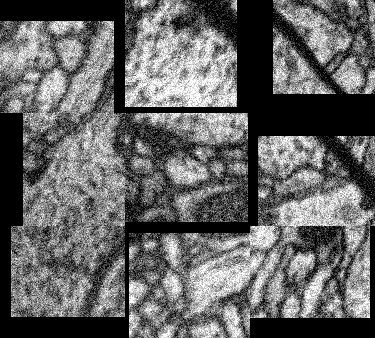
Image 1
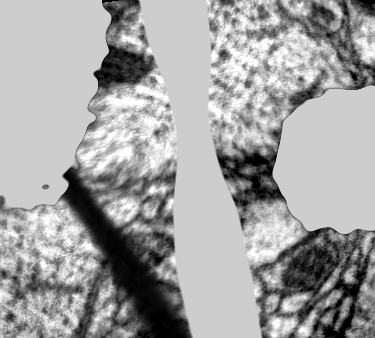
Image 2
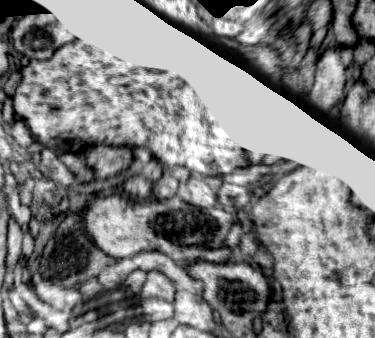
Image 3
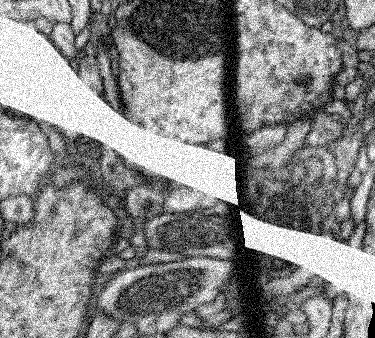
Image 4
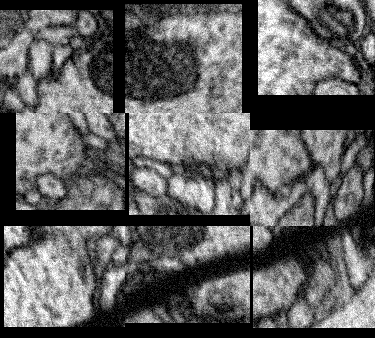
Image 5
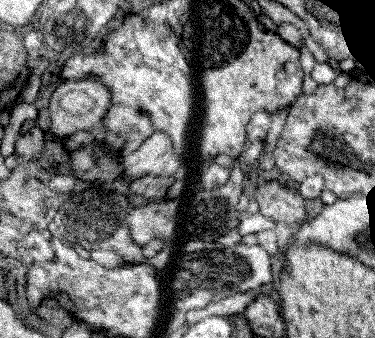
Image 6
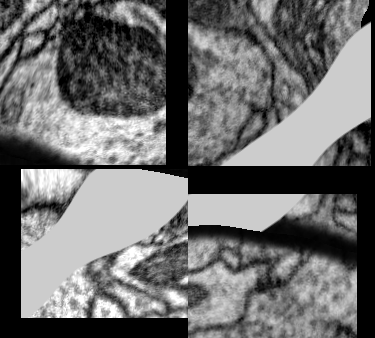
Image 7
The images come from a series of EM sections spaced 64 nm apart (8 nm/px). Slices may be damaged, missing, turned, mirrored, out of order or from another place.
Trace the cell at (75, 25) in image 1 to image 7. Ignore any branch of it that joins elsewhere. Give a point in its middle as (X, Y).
(33, 43)

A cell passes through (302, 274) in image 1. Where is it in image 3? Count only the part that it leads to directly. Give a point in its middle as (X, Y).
(67, 300)

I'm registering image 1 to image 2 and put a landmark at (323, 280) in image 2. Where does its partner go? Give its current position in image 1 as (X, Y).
(333, 231)

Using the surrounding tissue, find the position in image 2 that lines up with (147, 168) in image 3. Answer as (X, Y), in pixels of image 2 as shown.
(228, 169)

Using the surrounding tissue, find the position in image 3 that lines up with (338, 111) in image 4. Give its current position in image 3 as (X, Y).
(34, 148)

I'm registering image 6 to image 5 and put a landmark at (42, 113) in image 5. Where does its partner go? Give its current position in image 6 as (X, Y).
(320, 112)

